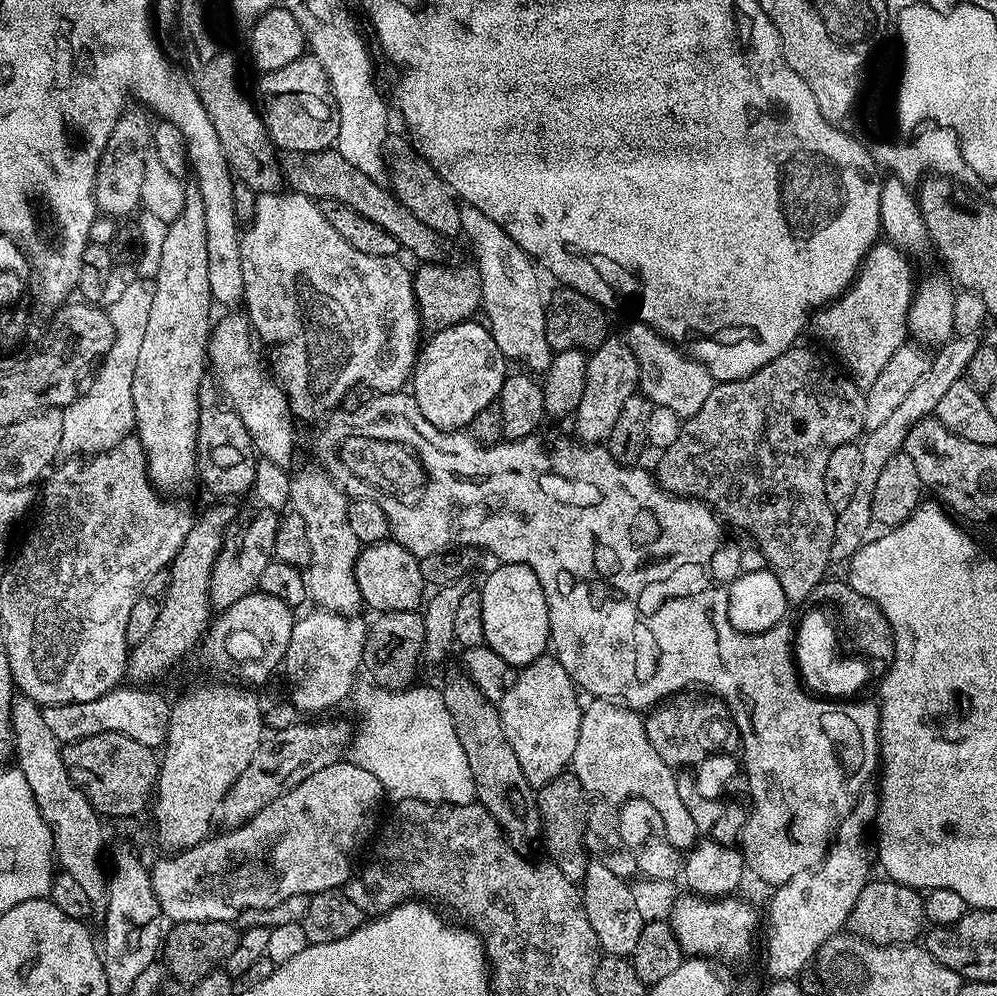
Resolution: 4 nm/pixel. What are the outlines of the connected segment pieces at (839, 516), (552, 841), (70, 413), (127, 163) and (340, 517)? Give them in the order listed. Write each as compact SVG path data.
M953 335L952 339L939 345L937 352L940 353L929 359L926 374L918 378L918 383L906 393L906 398L896 407L894 414L890 414L890 418L886 418L882 426L871 429L859 441L862 450L862 471L858 477L858 486L854 490L854 495L850 497L846 510L836 513L834 546L832 547L833 561L851 561L852 555L860 549L861 544L869 539L868 531L874 528L872 507L874 506L874 482L878 482L878 474L882 474L886 462L890 462L890 458L894 458L896 452L904 451L906 434L910 434L912 427L919 420L929 419L935 413L938 402L949 392L950 386L954 386L954 382L965 379L970 358L974 358L976 347L978 347L976 336Z
M570 770L558 774L546 786L538 790L536 805L540 807L540 826L542 829L542 841L548 851L547 859L566 878L577 882L583 881L588 869L588 847L586 846L586 822L588 821L588 806L590 803L589 793L585 792L582 782Z
M135 278L120 292L120 297L107 309L114 322L116 337L110 350L104 355L84 393L63 409L62 449L68 454L95 454L105 452L127 436L133 435L136 426L134 414L134 366L138 366L138 354L142 347L142 333L150 318L150 306L154 303L155 283L148 278Z
M129 107L120 115L118 122L114 122L110 142L106 142L102 150L96 173L92 179L96 208L105 217L128 216L132 211L135 213L141 207L142 174L146 174L146 158L150 154L154 124L153 121L148 121L149 115L143 107L135 107Z
M315 467L300 468L291 473L289 494L291 507L302 514L302 522L306 522L306 535L310 537L310 562L306 569L308 594L327 612L356 614L362 608L356 581L356 560L362 545L358 538L354 538L354 529L350 527L350 500L323 467Z

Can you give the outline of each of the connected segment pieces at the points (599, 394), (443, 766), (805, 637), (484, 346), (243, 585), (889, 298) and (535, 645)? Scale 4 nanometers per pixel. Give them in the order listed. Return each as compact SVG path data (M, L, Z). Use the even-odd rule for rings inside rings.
M612 334L606 342L602 342L602 346L591 349L586 386L574 413L577 432L575 435L585 444L607 441L614 422L618 422L618 413L626 403L626 398L637 395L639 382L640 363L630 350L627 340Z
M361 683L355 689L354 699L360 707L360 725L355 725L352 742L348 746L347 759L362 770L370 770L378 782L382 782L385 797L398 800L432 800L435 804L471 804L476 800L476 783L466 760L466 750L458 742L450 710L446 710L444 693L439 687L403 690L381 688L375 683Z
M820 610L808 611L796 625L793 637L793 659L804 686L824 698L852 698L868 680L869 665L861 658L841 657L838 652L837 625Z
M475 319L463 320L461 324L431 333L416 357L410 395L418 402L422 418L444 432L467 429L478 410L497 403L502 390L506 357L498 350L491 331L483 323L476 323Z
M256 506L245 512L244 509L237 511L226 530L214 570L210 574L210 602L213 609L223 610L234 606L238 598L246 598L246 594L257 591L262 570L266 570L274 558L274 538L279 525L280 516L274 509Z
M891 242L873 244L850 287L823 308L817 308L811 317L811 331L816 331L817 338L845 364L847 375L861 390L874 386L874 378L882 374L886 362L909 339L908 315L918 289L918 276L912 273L908 260Z
M501 563L500 569L496 568L488 576L484 588L479 589L482 598L482 630L484 631L484 644L494 650L506 662L513 666L532 664L538 654L543 653L546 648L546 638L551 637L550 614L544 606L544 592L542 582L538 582L538 574L530 570L528 564L506 564Z

